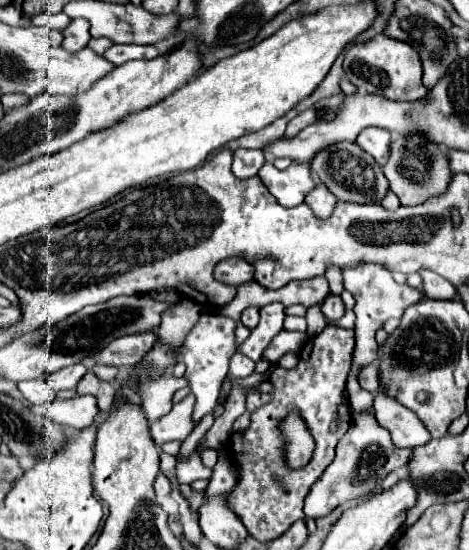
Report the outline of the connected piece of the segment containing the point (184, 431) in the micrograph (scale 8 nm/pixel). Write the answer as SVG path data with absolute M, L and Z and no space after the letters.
M191 393L179 403L173 405L173 409L163 415L157 423L151 425L151 439L155 441L155 445L163 445L167 441L183 441L187 435L193 433L193 425L195 421L191 419L193 415L193 405L195 405L195 397L191 397Z

